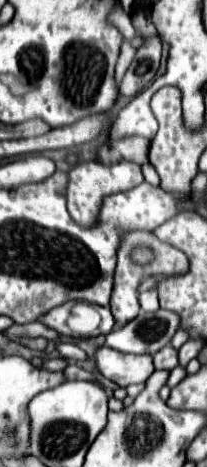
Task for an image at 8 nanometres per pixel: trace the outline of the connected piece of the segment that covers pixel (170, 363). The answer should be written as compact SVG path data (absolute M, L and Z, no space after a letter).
M171 345L163 347L161 351L157 351L153 355L153 365L155 365L155 369L167 369L167 371L175 369L177 367L177 351Z

